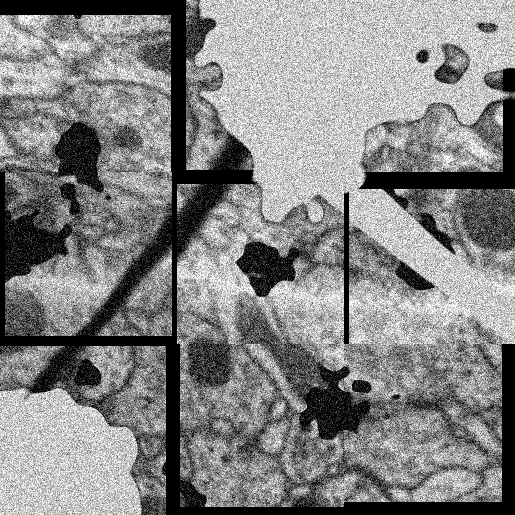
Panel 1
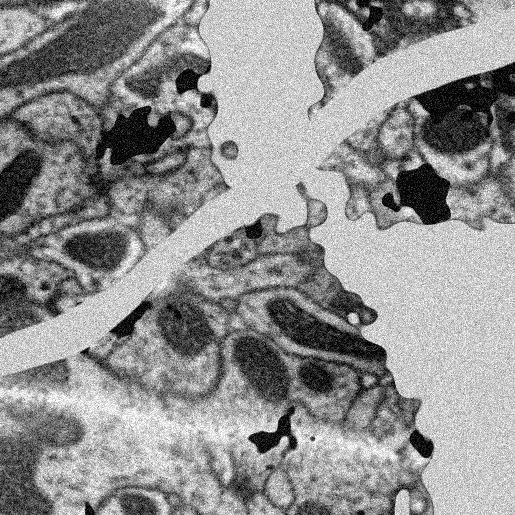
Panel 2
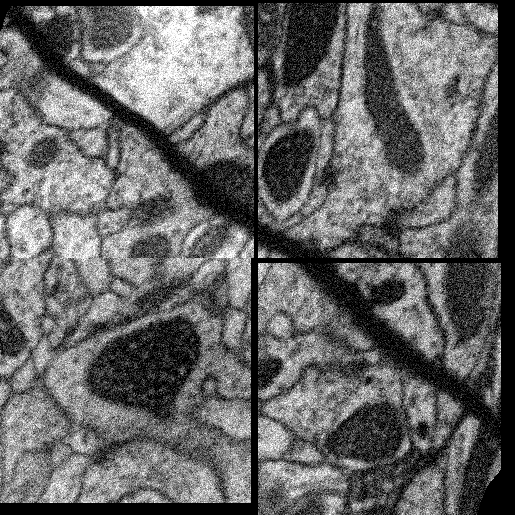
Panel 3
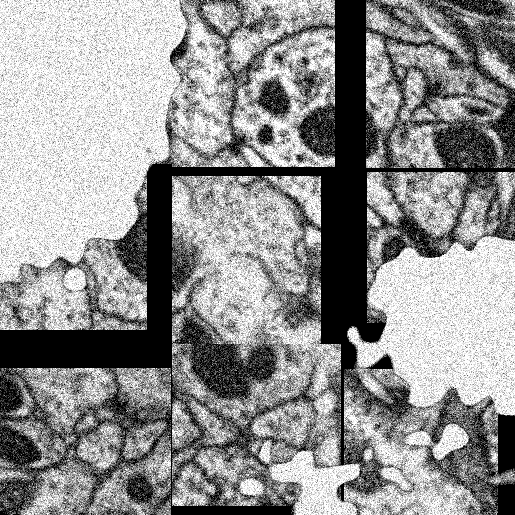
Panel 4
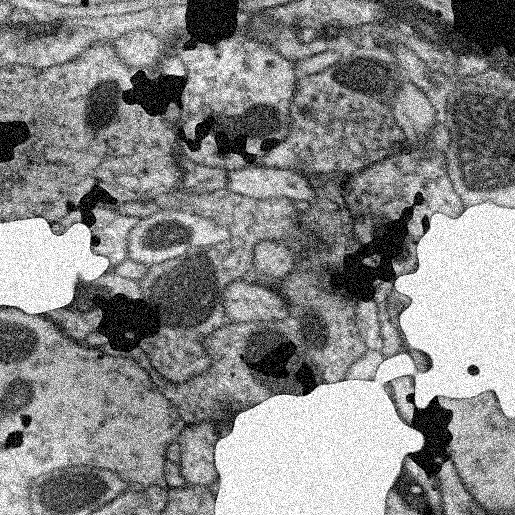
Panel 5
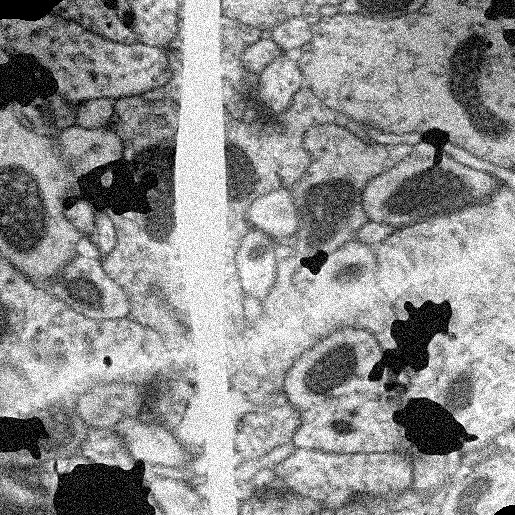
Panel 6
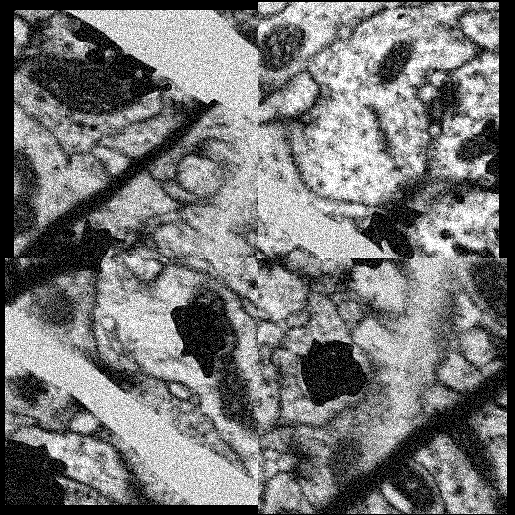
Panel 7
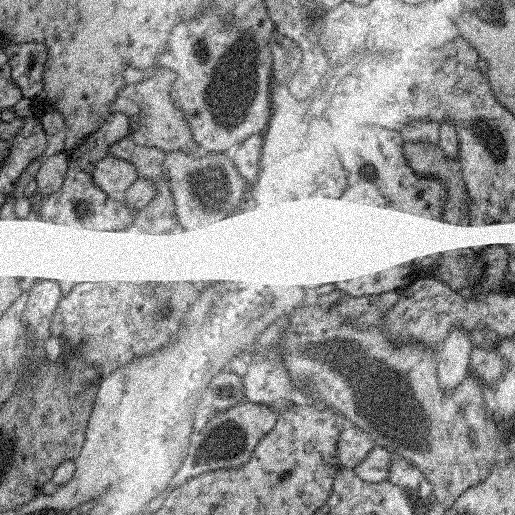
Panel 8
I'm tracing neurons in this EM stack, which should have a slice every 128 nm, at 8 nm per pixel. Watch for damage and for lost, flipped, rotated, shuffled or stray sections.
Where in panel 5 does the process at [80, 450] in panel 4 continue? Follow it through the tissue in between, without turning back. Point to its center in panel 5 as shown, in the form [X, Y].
[200, 444]

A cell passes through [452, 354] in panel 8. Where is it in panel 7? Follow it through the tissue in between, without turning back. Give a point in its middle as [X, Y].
[372, 335]

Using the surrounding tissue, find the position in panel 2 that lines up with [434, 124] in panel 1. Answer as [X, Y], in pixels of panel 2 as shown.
[358, 51]

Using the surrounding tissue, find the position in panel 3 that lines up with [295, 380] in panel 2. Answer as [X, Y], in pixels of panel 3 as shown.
[156, 219]

